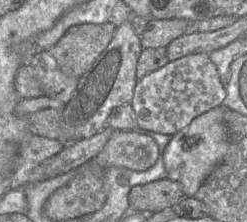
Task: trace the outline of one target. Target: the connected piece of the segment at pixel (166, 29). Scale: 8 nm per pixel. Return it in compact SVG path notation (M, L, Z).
M151 18L140 41L145 49L167 48L173 40L183 36L189 29L191 29L191 23L185 19Z

